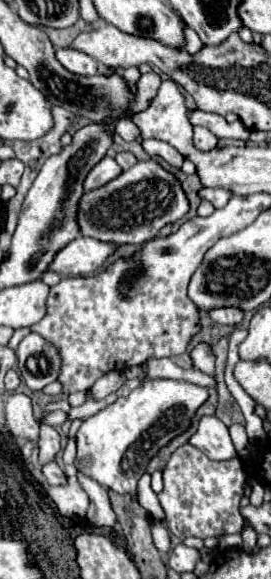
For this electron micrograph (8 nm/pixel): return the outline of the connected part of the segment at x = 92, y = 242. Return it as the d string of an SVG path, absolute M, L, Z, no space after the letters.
M81 236L55 256L49 270L55 270L57 274L65 274L65 276L91 276L117 250L119 244L115 242L101 242L97 238Z

